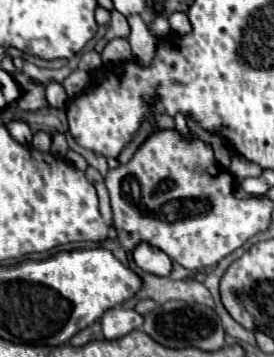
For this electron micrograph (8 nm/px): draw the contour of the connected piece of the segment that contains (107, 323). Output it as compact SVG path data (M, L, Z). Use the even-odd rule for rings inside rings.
M113 307L113 309L107 309L103 313L101 327L103 327L105 339L113 341L113 339L119 339L119 337L135 331L135 329L141 329L143 327L143 317L133 309Z

